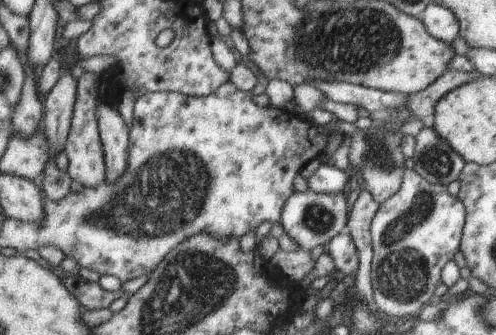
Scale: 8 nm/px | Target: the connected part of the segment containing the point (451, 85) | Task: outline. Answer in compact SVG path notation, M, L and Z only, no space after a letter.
M445 71L442 77L434 81L426 89L419 93L407 95L405 98L405 108L410 109L408 119L419 119L424 127L432 127L433 108L439 98L447 92L454 90L457 86L479 78L479 74L474 72Z

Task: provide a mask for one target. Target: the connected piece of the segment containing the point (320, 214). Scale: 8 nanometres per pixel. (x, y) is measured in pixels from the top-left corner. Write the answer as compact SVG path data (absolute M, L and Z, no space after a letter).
M313 191L295 192L287 198L283 206L280 224L285 233L300 249L313 250L315 246L326 245L331 238L338 237L347 222L347 202L342 193L317 194Z

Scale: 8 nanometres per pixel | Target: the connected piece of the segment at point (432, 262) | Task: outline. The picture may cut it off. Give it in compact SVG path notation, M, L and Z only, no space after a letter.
M404 170L399 190L378 206L370 224L372 260L370 284L374 306L382 315L417 316L421 306L431 298L435 284L439 282L439 270L455 257L461 246L462 227L465 225L465 207L462 202L447 194L445 186L429 184L417 172Z

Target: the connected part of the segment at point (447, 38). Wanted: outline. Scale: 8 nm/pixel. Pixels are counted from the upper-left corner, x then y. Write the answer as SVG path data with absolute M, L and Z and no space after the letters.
M430 3L421 12L420 20L426 31L435 39L450 44L458 38L458 20L445 7Z

